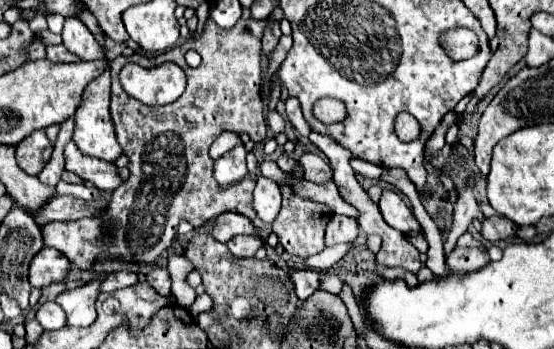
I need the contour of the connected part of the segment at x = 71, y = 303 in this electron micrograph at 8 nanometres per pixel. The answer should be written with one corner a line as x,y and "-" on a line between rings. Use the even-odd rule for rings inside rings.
93,281
81,289
63,291
57,297
57,303
67,313
67,325
89,327
95,321
95,317
97,317
95,301
99,295
99,285
101,285
101,281

